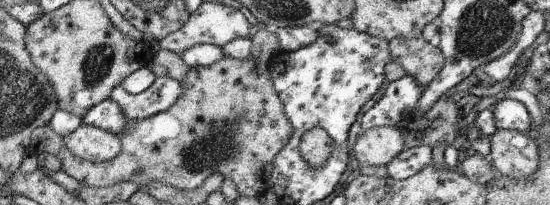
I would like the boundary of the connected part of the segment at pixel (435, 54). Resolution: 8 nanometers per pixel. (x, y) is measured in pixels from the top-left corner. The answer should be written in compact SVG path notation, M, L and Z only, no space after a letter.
M422 35L418 38L392 38L388 44L388 54L392 54L392 62L400 64L406 75L416 78L422 92L444 68L444 55L436 42L427 42Z

